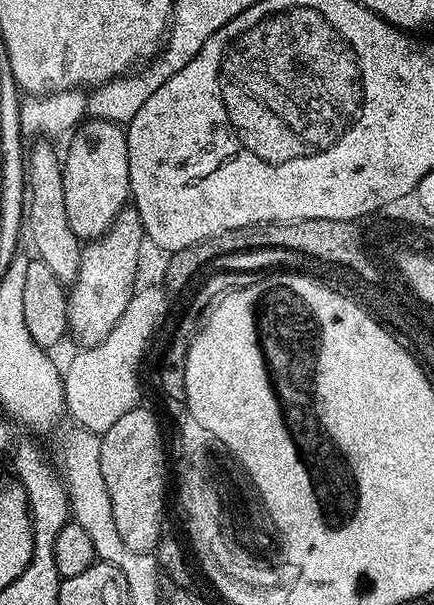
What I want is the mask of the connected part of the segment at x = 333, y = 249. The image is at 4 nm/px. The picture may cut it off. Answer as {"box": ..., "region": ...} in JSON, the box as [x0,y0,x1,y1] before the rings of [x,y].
{"box":[165,218,373,287],"region":[[[305,218],[297,219],[290,225],[277,225],[276,223],[248,223],[242,224],[241,226],[233,229],[226,230],[225,233],[213,235],[207,238],[203,242],[194,243],[191,246],[186,246],[185,249],[177,250],[170,254],[170,259],[165,269],[166,281],[175,286],[179,287],[182,283],[187,282],[199,269],[201,265],[203,267],[208,266],[212,260],[219,256],[223,256],[227,252],[237,252],[246,249],[247,245],[287,245],[287,247],[295,247],[295,249],[303,249],[303,251],[309,251],[314,256],[325,257],[325,259],[335,259],[341,263],[351,263],[355,265],[357,273],[363,275],[363,277],[373,277],[373,269],[369,265],[369,261],[365,259],[365,255],[361,253],[361,247],[359,247],[359,241],[357,241],[357,233],[353,227],[347,227],[347,225],[339,225],[339,219],[331,218]]]}

